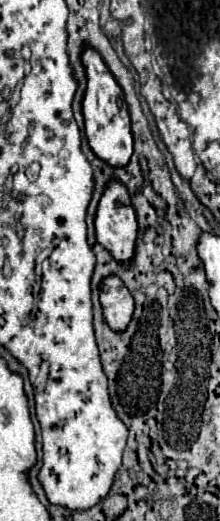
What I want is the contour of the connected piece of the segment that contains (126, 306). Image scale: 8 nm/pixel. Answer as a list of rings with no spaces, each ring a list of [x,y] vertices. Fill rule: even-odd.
[[[112,274],[100,282],[100,304],[108,326],[116,332],[126,330],[134,312],[134,298],[118,276]]]

